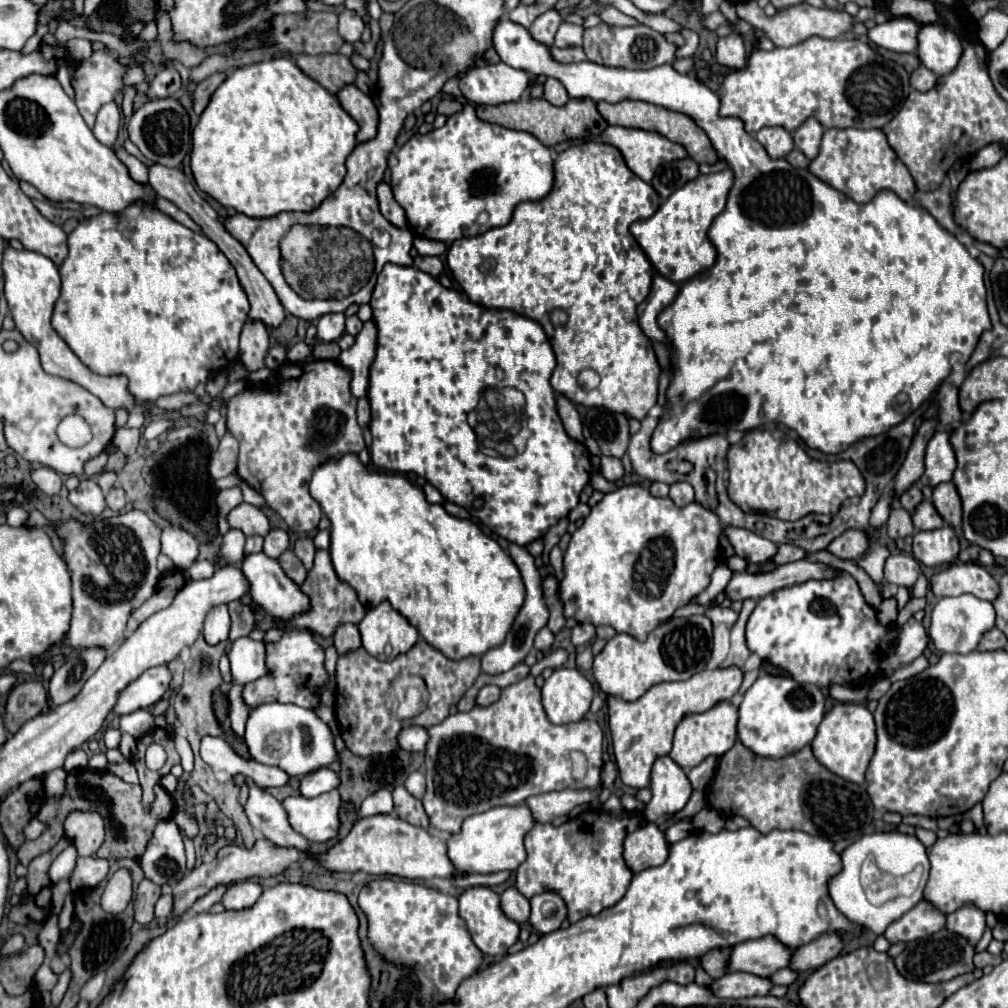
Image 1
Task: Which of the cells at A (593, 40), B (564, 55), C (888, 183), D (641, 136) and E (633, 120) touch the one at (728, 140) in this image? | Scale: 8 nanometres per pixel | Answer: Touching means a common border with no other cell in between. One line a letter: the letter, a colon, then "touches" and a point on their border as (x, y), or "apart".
A: touches (626, 67)
B: touches (563, 62)
C: touches (850, 197)
D: apart
E: touches (671, 111)

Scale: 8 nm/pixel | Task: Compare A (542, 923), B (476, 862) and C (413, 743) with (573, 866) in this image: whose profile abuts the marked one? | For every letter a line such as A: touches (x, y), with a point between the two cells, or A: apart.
A: touches (558, 894)
B: touches (524, 847)
C: apart

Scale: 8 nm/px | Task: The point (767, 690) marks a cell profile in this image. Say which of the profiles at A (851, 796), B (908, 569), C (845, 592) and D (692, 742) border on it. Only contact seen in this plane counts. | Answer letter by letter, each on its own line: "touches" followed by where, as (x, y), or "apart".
A: touches (769, 757)
B: apart
C: touches (803, 682)
D: touches (737, 722)

